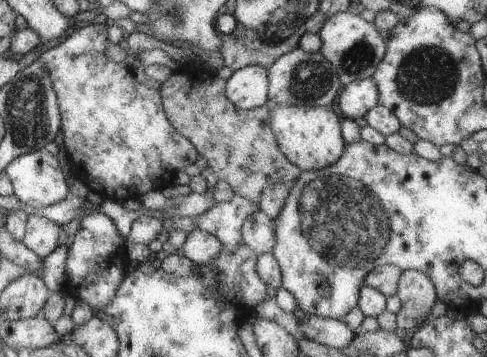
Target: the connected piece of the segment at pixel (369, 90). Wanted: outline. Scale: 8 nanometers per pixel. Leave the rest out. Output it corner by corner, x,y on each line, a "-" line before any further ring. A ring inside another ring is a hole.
372,78
344,86
338,96
340,111
346,118
354,120
364,118
364,113
380,104
378,89

